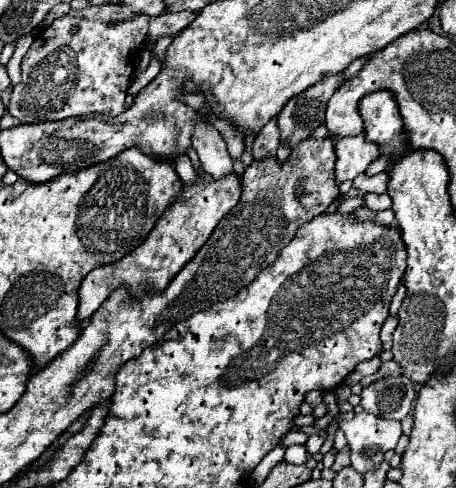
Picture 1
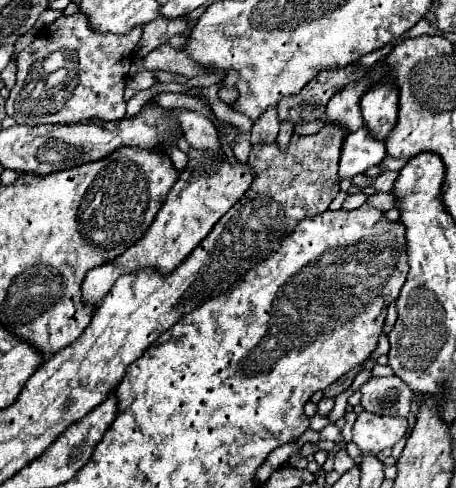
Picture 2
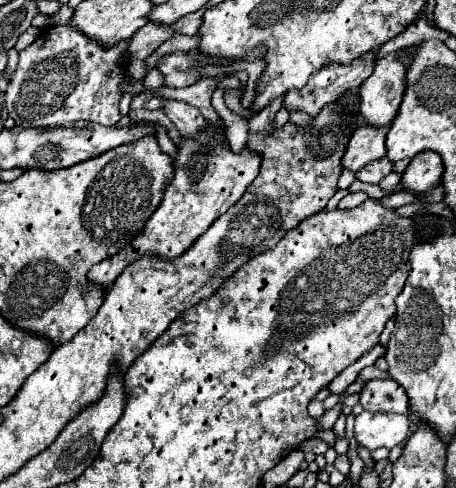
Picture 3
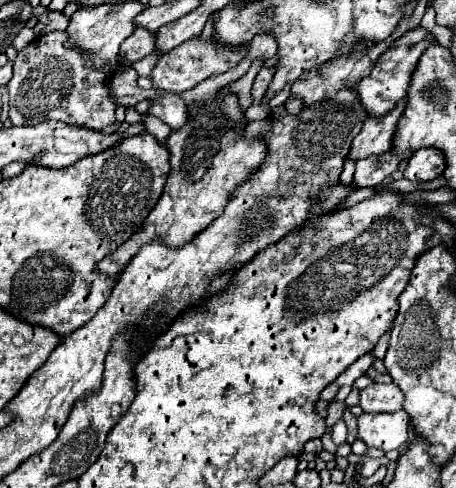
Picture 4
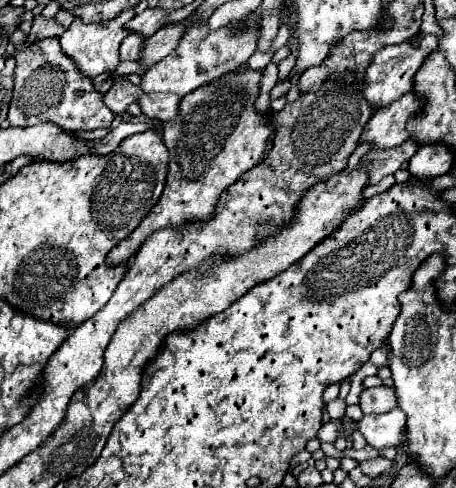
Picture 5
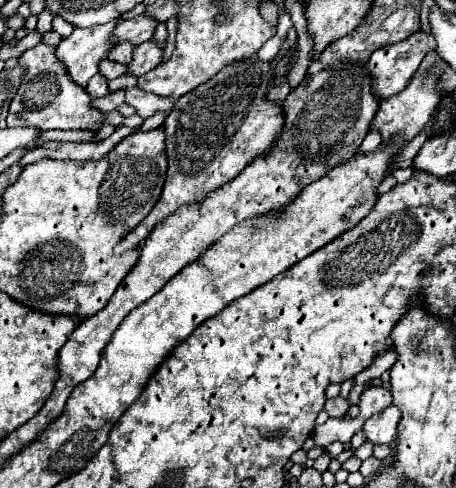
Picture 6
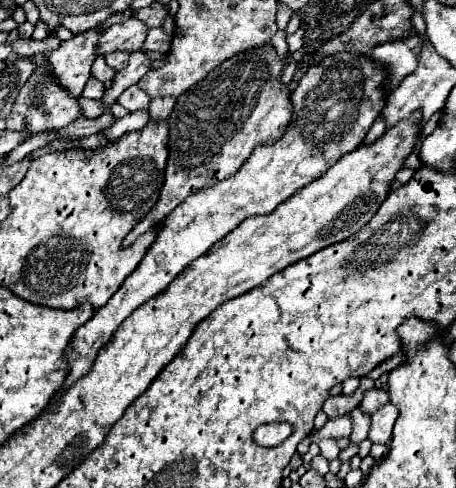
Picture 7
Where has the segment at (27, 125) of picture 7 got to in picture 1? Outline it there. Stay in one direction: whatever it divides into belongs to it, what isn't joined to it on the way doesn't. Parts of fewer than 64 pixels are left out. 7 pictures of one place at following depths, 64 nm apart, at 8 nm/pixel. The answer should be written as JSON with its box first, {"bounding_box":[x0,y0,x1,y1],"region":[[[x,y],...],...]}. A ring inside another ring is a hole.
{"bounding_box":[6,4,148,124],"region":[[[118,4],[88,6],[78,12],[68,12],[66,16],[54,20],[48,28],[44,28],[22,58],[22,82],[14,86],[6,112],[18,118],[22,124],[84,118],[90,114],[102,114],[108,118],[122,114],[126,110],[126,90],[130,84],[130,76],[134,74],[138,54],[146,44],[148,16],[134,16],[124,24],[108,26],[106,22],[110,20],[112,12],[116,12],[116,8]]]}

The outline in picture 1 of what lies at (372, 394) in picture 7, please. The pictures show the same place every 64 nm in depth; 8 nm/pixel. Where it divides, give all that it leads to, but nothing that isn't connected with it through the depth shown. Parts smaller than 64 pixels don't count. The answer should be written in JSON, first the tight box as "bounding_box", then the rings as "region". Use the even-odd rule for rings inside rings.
{"bounding_box":[362,376,416,420],"region":[[[390,376],[376,380],[362,388],[362,408],[366,412],[384,416],[388,420],[402,420],[410,414],[416,398],[414,384],[404,376]]]}

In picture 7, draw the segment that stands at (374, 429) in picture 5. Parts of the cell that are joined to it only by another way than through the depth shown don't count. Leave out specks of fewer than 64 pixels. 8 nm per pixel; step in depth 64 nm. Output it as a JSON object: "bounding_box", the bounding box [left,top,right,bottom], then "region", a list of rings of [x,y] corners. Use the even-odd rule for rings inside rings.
{"bounding_box":[368,402,396,444],"region":[[[388,402],[372,414],[372,424],[370,424],[368,438],[372,442],[378,442],[378,444],[390,444],[394,422],[396,422],[396,406]]]}

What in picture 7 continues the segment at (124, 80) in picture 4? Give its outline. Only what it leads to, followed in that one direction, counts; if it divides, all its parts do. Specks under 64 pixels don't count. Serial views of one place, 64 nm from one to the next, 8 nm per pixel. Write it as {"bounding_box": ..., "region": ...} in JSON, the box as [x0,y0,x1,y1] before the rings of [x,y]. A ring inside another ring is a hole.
{"bounding_box":[78,98,104,118],"region":[[[78,98],[78,104],[80,104],[80,112],[84,112],[82,116],[88,116],[88,118],[96,118],[96,116],[100,116],[104,112],[104,106],[98,100]]]}

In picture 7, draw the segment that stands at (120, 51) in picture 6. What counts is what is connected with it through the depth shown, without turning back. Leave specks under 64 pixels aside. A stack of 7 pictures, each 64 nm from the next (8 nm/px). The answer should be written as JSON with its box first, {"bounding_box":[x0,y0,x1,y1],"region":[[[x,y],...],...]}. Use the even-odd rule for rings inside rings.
{"bounding_box":[106,52,128,72],"region":[[[112,52],[112,54],[106,56],[106,64],[108,64],[112,70],[120,72],[120,70],[124,68],[124,64],[128,64],[128,54],[124,54],[124,52]]]}

